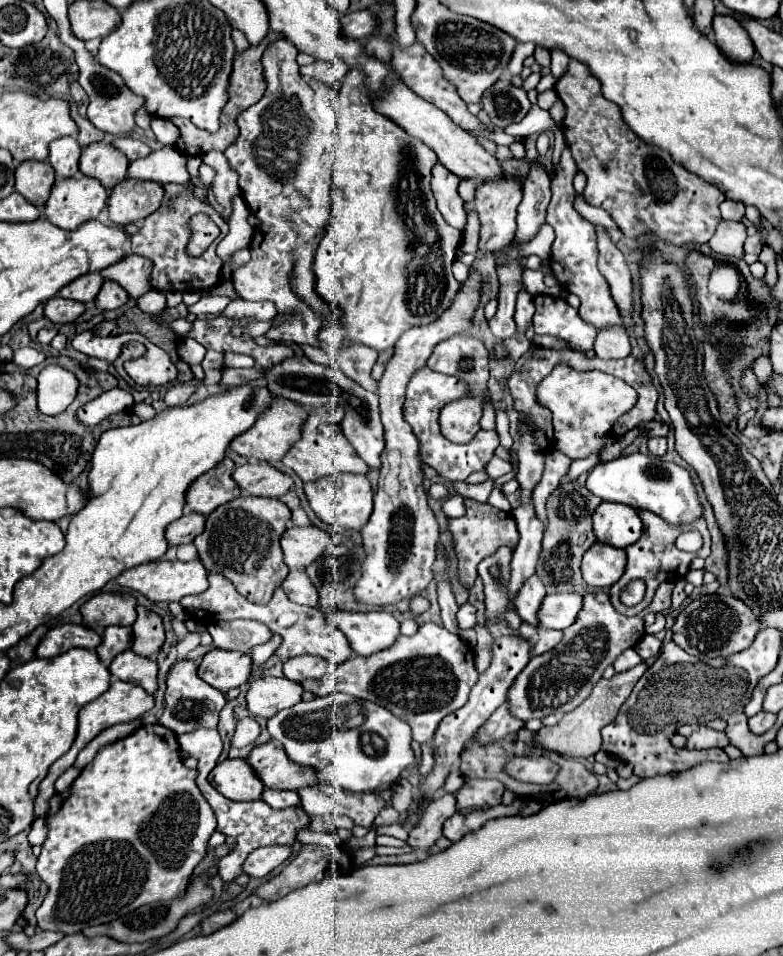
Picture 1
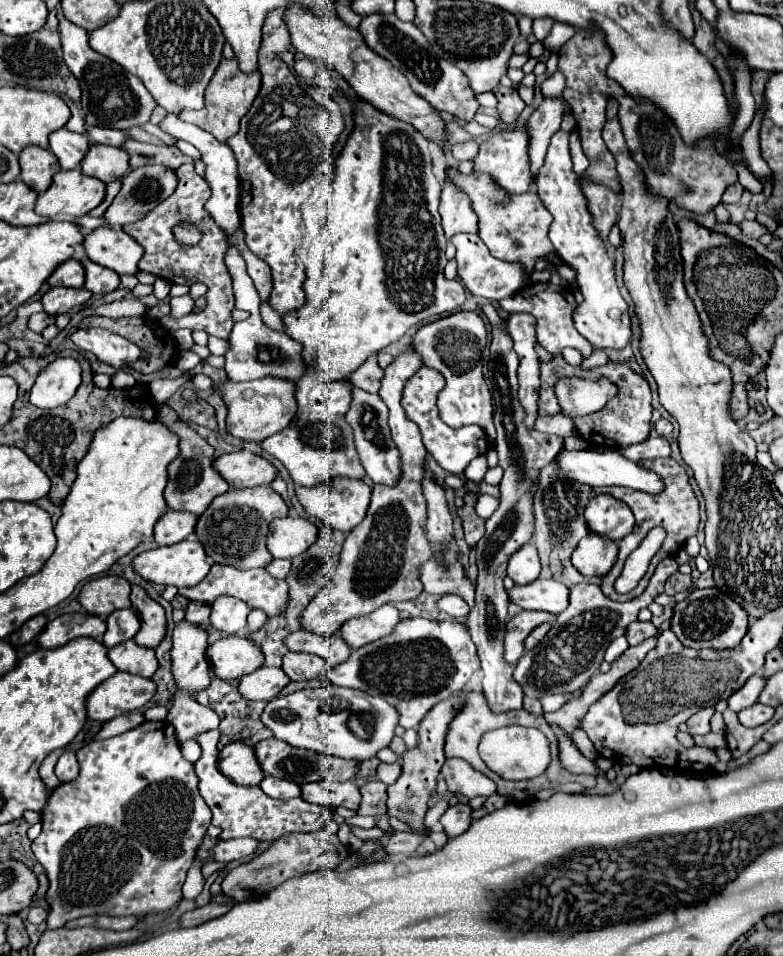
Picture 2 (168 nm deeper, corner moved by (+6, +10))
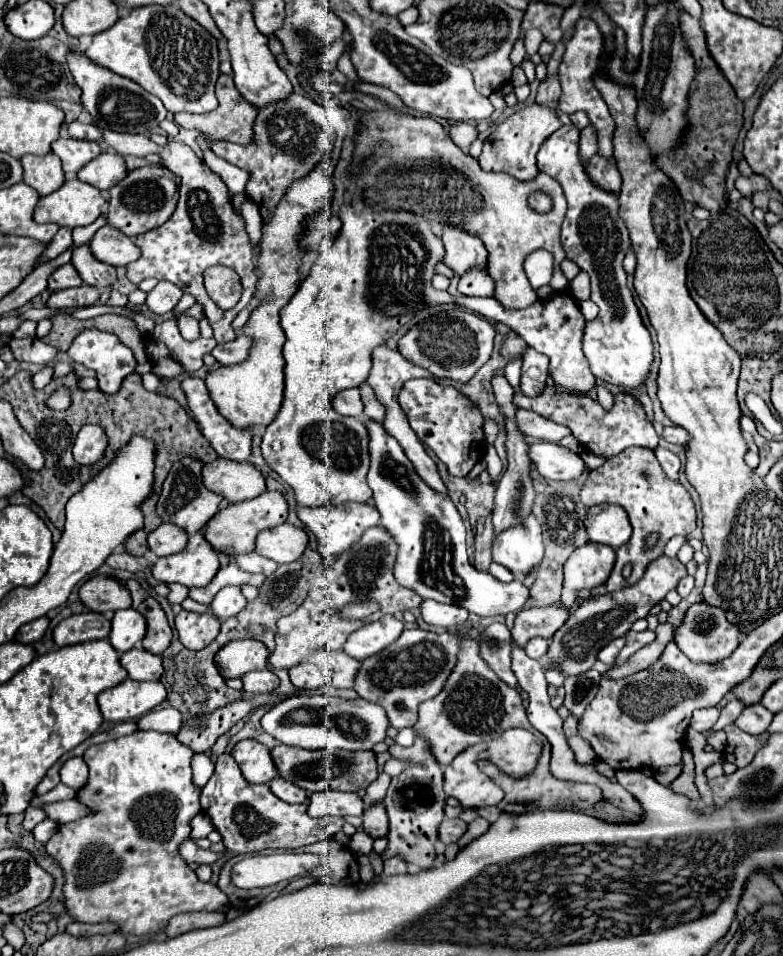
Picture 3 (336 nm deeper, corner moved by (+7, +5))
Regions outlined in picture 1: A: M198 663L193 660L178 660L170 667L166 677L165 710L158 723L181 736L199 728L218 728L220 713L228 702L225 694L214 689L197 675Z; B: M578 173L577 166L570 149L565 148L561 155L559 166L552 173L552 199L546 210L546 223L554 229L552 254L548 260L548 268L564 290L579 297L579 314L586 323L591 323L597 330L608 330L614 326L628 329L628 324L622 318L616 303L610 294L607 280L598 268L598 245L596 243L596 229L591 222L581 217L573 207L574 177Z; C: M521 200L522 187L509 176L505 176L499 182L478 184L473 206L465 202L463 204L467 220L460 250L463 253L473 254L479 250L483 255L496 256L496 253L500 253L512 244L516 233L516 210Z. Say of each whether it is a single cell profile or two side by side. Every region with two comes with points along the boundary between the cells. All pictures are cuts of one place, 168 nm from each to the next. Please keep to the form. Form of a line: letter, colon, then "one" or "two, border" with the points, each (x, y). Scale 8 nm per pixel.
A: one
B: one
C: two, border (473, 206), (480, 222), (477, 242), (479, 249)

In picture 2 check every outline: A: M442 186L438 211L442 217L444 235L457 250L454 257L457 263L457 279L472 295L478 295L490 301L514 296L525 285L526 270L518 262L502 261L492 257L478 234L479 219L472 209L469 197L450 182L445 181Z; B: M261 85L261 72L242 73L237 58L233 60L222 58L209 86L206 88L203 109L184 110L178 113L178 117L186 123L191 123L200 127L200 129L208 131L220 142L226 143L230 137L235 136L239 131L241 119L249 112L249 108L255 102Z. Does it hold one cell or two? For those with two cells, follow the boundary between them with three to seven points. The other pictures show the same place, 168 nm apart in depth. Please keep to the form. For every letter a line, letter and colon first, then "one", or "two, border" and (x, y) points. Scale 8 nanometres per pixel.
A: two, border (477, 234), (457, 233), (450, 240)
B: one

